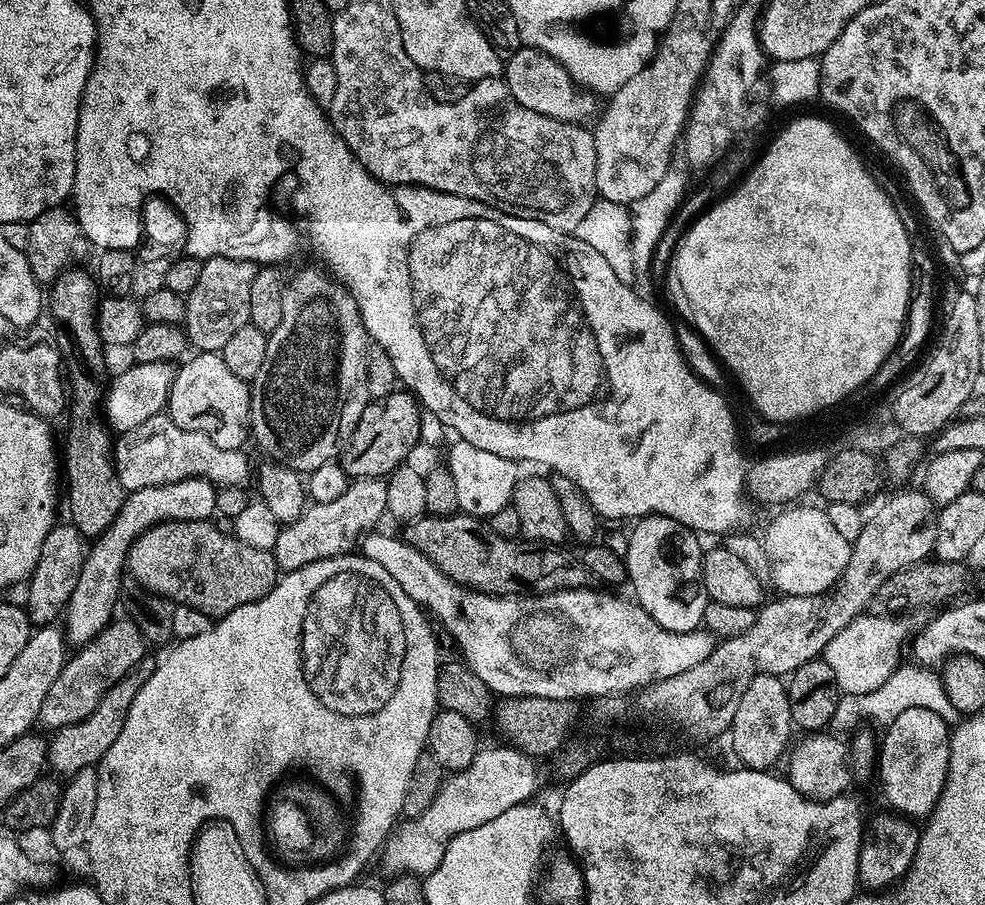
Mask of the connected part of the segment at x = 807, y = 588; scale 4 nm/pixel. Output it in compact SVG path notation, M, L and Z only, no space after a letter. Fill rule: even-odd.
M788 506L780 512L768 524L768 529L765 530L764 536L762 535L762 543L766 550L766 558L770 560L770 574L772 575L772 584L775 587L780 587L779 591L786 596L813 596L819 592L827 592L829 588L835 588L837 580L840 575L846 570L846 566L850 562L850 554L852 553L852 546L849 540L842 538L842 534L838 534L838 530L834 530L834 522L830 522L827 511L821 508L796 508L800 506Z

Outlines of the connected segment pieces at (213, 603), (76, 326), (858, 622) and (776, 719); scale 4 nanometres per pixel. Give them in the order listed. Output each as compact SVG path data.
M163 520L146 529L128 551L127 571L131 579L148 592L165 596L173 604L184 604L211 618L219 618L262 598L278 579L276 559L272 551L246 546L238 537L221 534L215 523L206 520Z
M75 266L69 267L63 273L61 273L60 277L56 279L56 283L51 285L50 288L50 310L52 306L52 316L54 319L57 320L58 323L61 324L62 327L68 331L68 336L72 339L72 352L76 355L76 365L72 368L72 400L76 403L76 408L80 411L80 417L77 418L76 421L73 422L69 432L68 432L68 441L64 444L64 472L62 468L62 476L68 479L68 512L70 515L70 522L76 529L79 530L81 537L84 538L95 538L100 536L104 533L105 530L108 529L110 526L110 522L114 522L114 518L118 516L118 510L122 508L124 505L124 497L126 495L124 491L124 487L122 486L122 482L118 478L118 474L116 473L116 461L114 459L114 436L113 433L110 431L110 428L107 423L103 419L95 420L92 417L92 411L97 410L98 405L101 403L102 400L102 384L100 388L100 371L104 368L104 352L106 352L105 344L100 340L100 335L98 334L98 330L96 329L96 310L98 307L98 295L96 296L96 284L98 286L97 277L91 276L88 272L83 272L80 268L75 268Z
M865 614L854 618L845 628L838 630L834 638L830 638L822 659L828 663L830 670L834 670L834 678L843 695L870 694L870 690L878 690L878 686L882 686L882 682L886 682L886 678L890 678L890 674L896 671L901 663L900 647L903 644L905 647L910 636L908 624L904 620L895 616Z
M779 676L754 678L754 682L746 686L746 694L742 694L742 702L738 702L738 710L734 713L734 722L730 729L732 748L740 759L737 761L746 768L775 769L780 755L782 758L789 749L788 739L792 732L794 733L794 725L787 683Z

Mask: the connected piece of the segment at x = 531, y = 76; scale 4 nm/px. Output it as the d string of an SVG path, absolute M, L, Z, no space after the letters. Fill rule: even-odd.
M522 46L507 57L504 81L520 105L558 121L584 124L593 115L594 118L600 110L597 104L599 101L593 93L580 88L556 59L536 48Z

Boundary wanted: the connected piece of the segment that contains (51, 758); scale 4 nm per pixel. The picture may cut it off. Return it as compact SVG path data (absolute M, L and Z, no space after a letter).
M146 654L143 659L140 660L140 663L138 663L136 670L128 673L115 683L114 686L102 696L102 701L98 702L98 706L95 707L95 710L87 715L86 718L80 720L80 722L70 723L65 727L57 729L53 733L54 738L51 737L49 739L48 766L50 770L52 768L55 771L53 772L55 775L67 778L77 773L80 769L93 767L99 763L106 750L114 744L115 739L118 738L119 734L122 732L122 726L125 725L126 714L133 704L133 698L137 696L138 690L141 689L144 682L148 680L148 676L152 674L153 670L156 668L158 663L157 659L153 659L151 656L150 654Z

